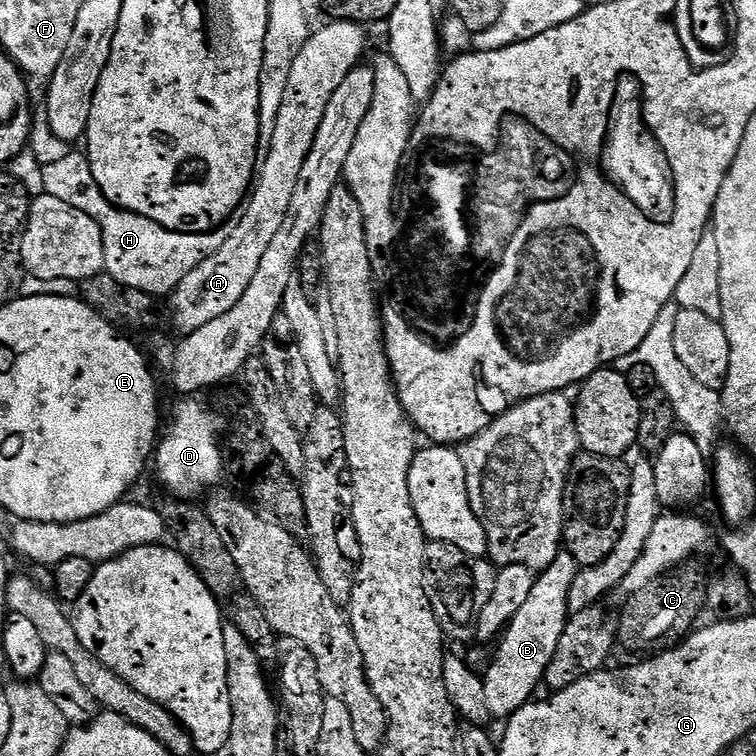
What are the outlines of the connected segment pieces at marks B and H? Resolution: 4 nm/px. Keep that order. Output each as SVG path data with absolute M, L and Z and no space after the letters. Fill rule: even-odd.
M567 550L559 552L551 566L537 575L530 596L522 602L522 608L499 637L500 649L495 649L492 664L482 676L486 707L493 718L513 716L537 695L536 687L541 687L544 672L554 658L558 640L568 624L568 595L577 571L578 565L572 555Z
M72 150L68 157L45 167L43 171L47 195L62 198L62 202L74 205L98 222L104 243L104 272L113 276L123 288L142 290L156 298L163 292L170 294L182 278L190 274L190 270L222 246L225 238L223 231L171 232L150 218L117 208L102 194L98 182L94 182L94 174L83 151Z

